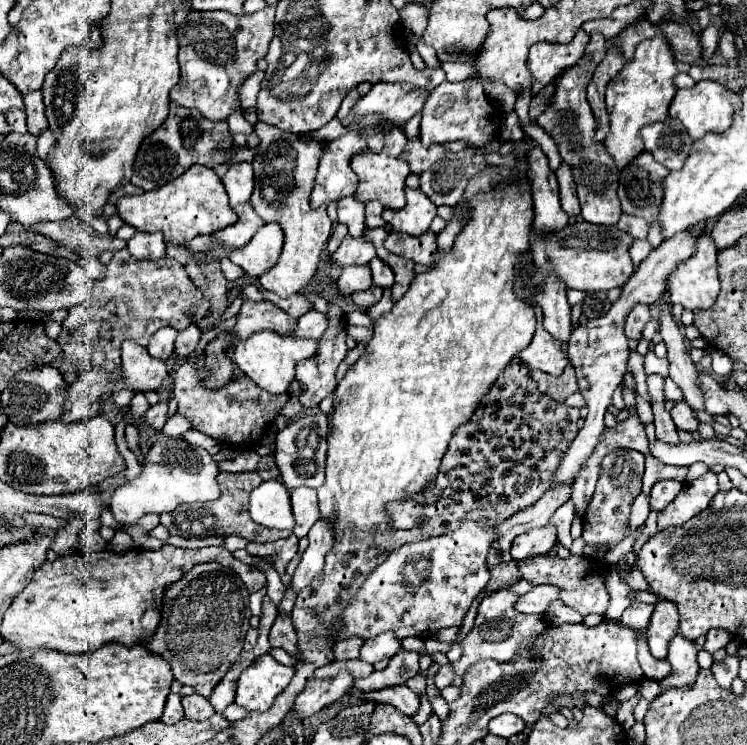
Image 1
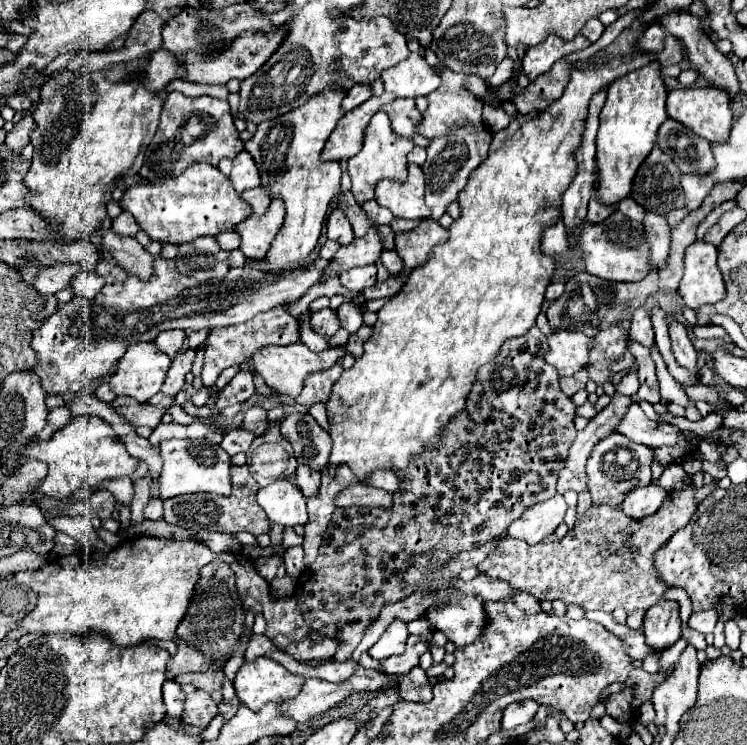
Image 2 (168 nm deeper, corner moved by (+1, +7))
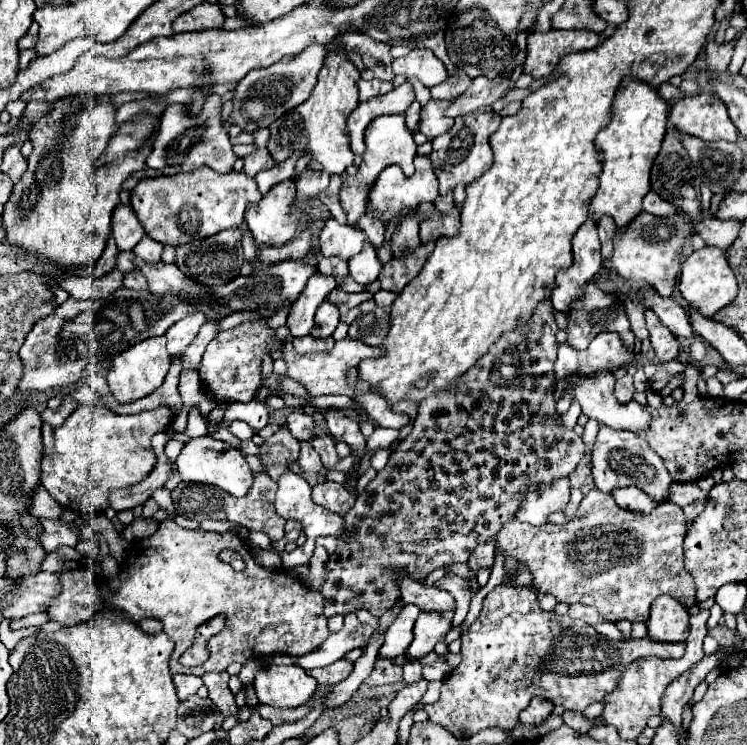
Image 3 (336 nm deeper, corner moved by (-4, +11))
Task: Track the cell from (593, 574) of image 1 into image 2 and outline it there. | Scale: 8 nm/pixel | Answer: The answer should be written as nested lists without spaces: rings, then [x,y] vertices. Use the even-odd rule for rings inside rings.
[[[694,487],[682,491],[670,491],[666,509],[658,509],[646,519],[630,519],[622,509],[608,505],[592,505],[576,525],[562,537],[548,535],[536,545],[528,545],[522,539],[502,537],[492,553],[476,567],[478,575],[506,581],[514,589],[524,589],[536,599],[562,599],[564,603],[576,603],[584,611],[608,611],[622,607],[628,615],[634,611],[646,611],[672,587],[660,579],[654,567],[654,553],[682,529],[696,511]]]

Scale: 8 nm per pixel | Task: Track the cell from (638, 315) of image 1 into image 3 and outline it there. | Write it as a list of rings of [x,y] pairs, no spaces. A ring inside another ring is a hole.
[[[651,309],[645,311],[645,321],[647,321],[647,329],[651,335],[651,345],[653,345],[655,355],[661,361],[673,361],[679,355],[677,339],[671,335],[671,331],[659,321],[659,317]]]

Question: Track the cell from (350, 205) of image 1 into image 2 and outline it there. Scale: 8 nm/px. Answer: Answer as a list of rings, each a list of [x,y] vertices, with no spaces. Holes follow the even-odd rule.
[[[334,209],[328,217],[326,223],[326,237],[332,241],[338,241],[340,245],[350,245],[354,239],[352,227],[348,225],[348,219],[344,217],[344,213],[340,209]]]

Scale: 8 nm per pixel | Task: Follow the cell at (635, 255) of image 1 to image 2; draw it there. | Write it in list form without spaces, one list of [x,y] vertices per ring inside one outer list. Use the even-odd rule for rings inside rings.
[[[696,241],[686,249],[684,277],[678,295],[688,309],[700,309],[708,303],[718,303],[726,297],[726,285],[716,263],[718,249],[710,243]]]

